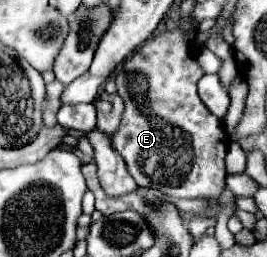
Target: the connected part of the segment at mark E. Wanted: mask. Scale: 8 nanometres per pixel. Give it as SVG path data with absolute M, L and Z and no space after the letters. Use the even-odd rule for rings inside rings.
M181 28L165 30L153 34L139 52L135 52L127 62L123 62L115 70L117 94L125 102L125 114L121 126L115 134L111 134L113 146L127 162L129 174L135 178L139 186L161 190L167 196L177 198L217 198L225 188L225 152L228 145L227 134L223 132L221 118L213 116L197 94L197 80L205 74L195 62L197 50L189 46Z

